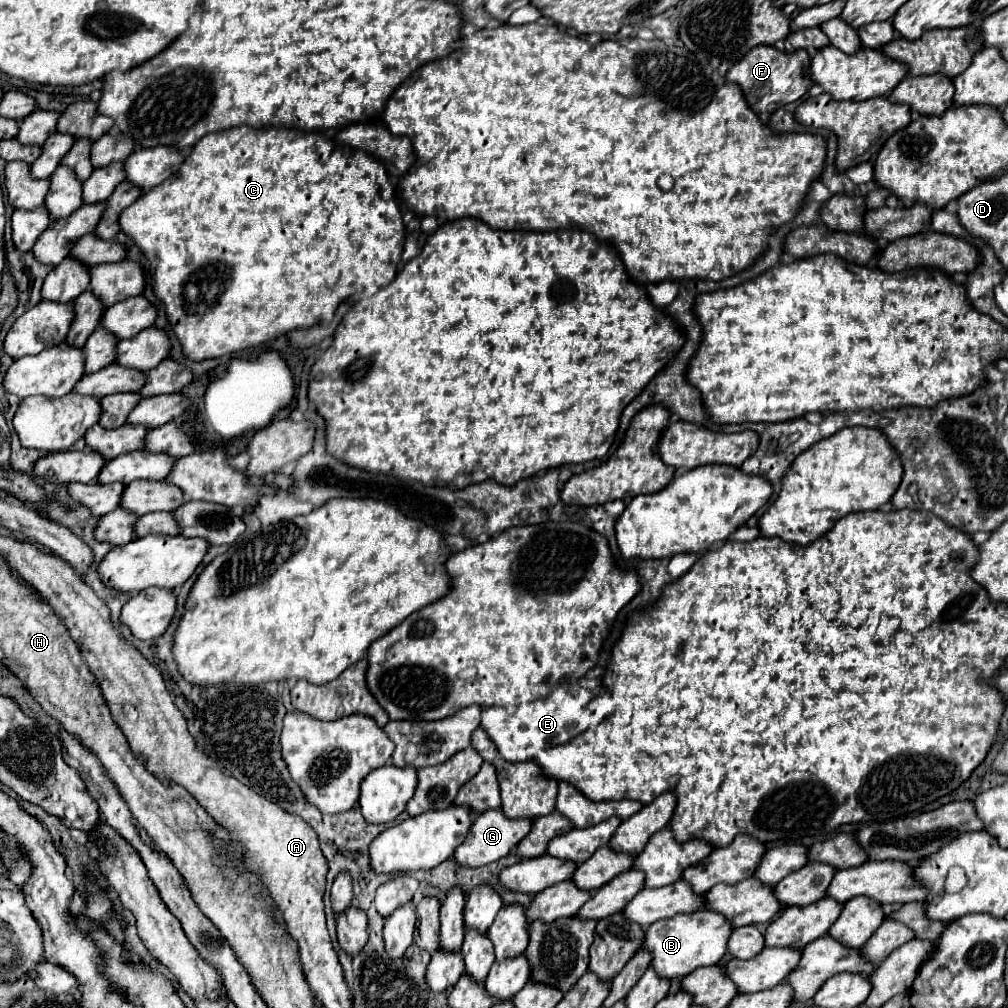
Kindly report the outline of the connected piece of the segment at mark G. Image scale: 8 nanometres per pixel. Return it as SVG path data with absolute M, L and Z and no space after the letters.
M501 809L485 811L475 819L465 841L455 849L453 859L461 867L481 867L481 865L499 861L523 839L523 835L525 835L525 831L529 831L529 827L531 827L529 819L505 819L505 815L501 815Z

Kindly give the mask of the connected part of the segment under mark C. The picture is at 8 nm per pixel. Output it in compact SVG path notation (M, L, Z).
M237 127L237 131L221 131L201 139L201 143L197 143L185 157L179 171L175 171L161 185L145 191L121 213L119 227L121 233L133 239L147 261L151 261L153 293L163 303L163 311L181 343L185 359L191 361L205 361L243 351L281 337L287 331L307 329L319 321L331 321L341 301L353 293L361 293L367 285L381 289L395 277L405 241L401 209L395 203L395 187L391 185L385 167L381 167L377 159L365 155L363 151L353 151L351 147L337 147L337 143L333 143L333 139L325 137L321 131L313 131L313 135L297 135L297 131L249 131L247 127Z

